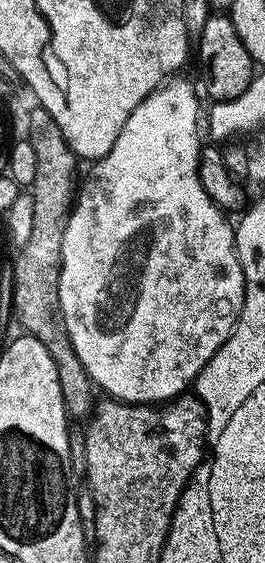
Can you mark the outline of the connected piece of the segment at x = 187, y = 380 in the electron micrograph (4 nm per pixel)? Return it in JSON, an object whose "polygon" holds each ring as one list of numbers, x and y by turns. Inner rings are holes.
{"polygon":[[174,77,151,91,127,116,127,124,123,124,123,132,111,144,111,148,102,158,96,159,89,170,89,175,79,186,72,205,72,211,68,216,66,230,63,232,61,279,59,280,59,304,61,318,66,324,71,344,82,362,82,368,89,376,89,380,102,386,106,395,112,399,123,402,135,402,138,404,161,404,168,400,176,399,186,393,196,383,199,372,215,356,217,349,233,334,237,323,237,317,245,303,245,277,243,268,237,259,237,239,235,226,228,222,226,211,207,196,207,192,201,183,199,176,199,164,201,163,201,147,203,139,203,110,201,114,201,102,197,99,199,90,183,79]]}

